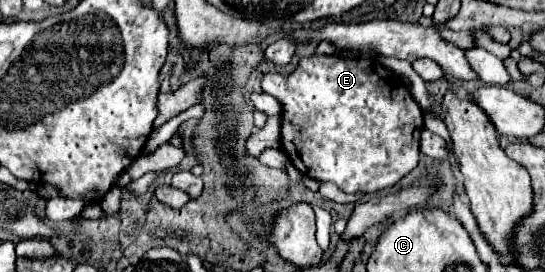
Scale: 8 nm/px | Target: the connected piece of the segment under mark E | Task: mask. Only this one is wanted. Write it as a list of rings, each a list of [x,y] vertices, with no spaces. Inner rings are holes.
[[[313,54],[301,58],[289,76],[277,72],[265,74],[261,88],[281,102],[281,148],[303,176],[317,182],[333,182],[345,194],[377,192],[395,186],[419,162],[419,134],[423,130],[421,106],[413,100],[403,78],[375,58]]]

